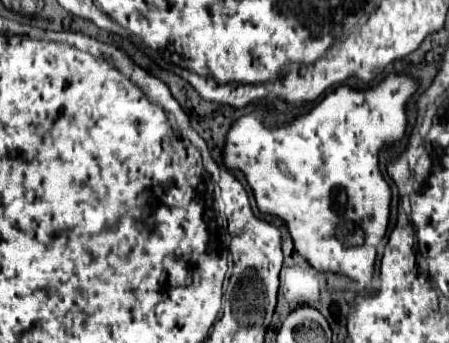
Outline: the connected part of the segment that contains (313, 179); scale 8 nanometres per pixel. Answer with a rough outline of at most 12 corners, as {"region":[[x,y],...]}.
{"region":[[417,83],[341,85],[285,127],[233,123],[225,165],[317,271],[371,285],[379,151]]}

